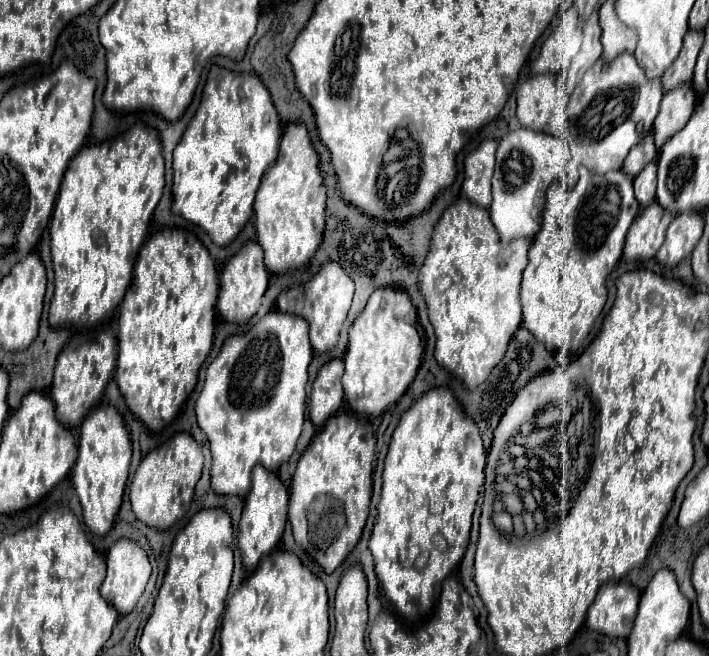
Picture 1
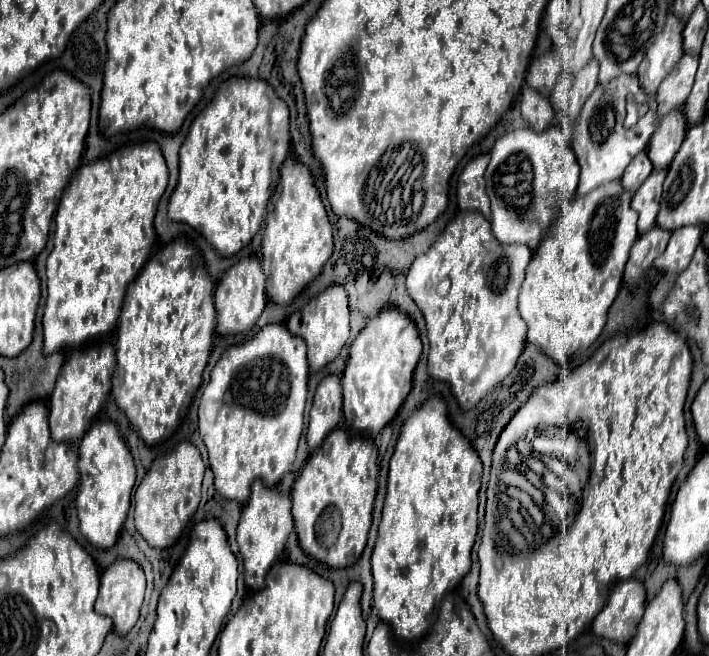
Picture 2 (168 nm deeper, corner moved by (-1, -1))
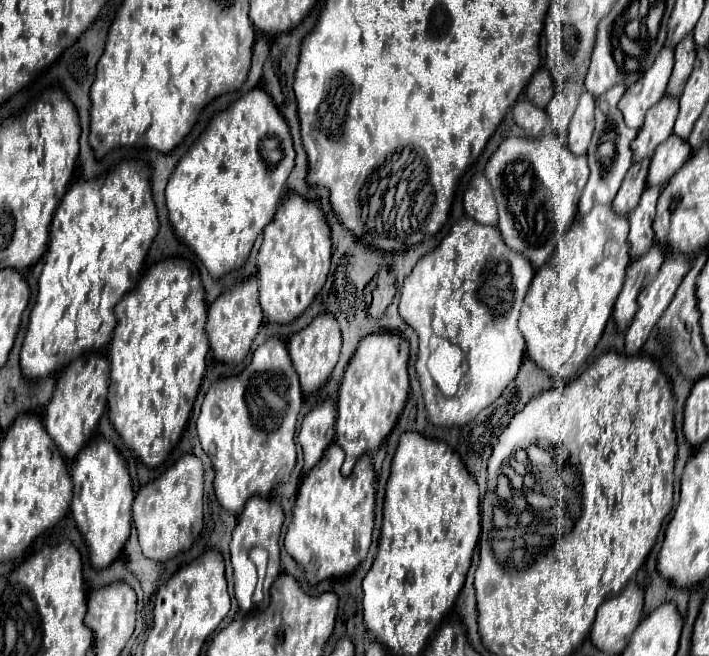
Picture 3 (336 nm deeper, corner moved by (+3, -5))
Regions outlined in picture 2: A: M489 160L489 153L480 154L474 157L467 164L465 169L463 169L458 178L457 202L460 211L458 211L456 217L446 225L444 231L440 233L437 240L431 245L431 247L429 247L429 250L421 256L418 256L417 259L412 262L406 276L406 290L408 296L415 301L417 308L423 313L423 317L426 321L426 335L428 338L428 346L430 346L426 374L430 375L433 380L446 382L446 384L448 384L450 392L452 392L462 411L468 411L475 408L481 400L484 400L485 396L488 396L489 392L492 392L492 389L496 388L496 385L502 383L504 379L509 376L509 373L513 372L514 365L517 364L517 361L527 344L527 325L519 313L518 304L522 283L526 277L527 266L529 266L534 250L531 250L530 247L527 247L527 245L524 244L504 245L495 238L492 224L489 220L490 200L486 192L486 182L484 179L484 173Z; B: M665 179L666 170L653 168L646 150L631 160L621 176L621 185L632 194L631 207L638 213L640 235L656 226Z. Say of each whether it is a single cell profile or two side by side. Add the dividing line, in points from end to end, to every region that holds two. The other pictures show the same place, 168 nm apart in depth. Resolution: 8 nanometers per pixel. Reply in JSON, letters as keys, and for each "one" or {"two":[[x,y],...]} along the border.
{"A":{"two":[[460,210],[477,210],[488,219]]},"B":{"two":[[653,168],[640,187],[632,194]]}}

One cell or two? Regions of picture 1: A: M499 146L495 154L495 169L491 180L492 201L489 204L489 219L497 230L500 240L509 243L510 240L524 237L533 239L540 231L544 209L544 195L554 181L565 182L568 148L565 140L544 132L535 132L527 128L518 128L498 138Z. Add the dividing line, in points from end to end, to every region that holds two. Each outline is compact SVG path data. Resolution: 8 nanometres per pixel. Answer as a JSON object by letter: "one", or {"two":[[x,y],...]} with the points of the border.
{"A":"one"}

